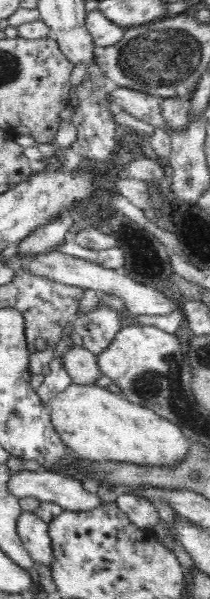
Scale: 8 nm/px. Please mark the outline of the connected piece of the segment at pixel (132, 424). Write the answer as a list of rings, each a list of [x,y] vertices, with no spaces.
[[[70,384],[49,401],[49,410],[62,442],[78,459],[170,467],[177,466],[189,450],[189,438],[176,423],[96,384]]]

